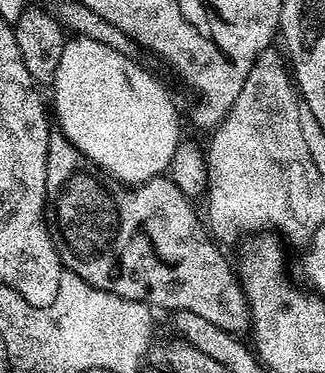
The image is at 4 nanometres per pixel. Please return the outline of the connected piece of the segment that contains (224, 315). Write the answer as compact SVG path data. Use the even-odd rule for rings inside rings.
M52 133L47 142L43 218L47 221L53 249L57 249L57 257L64 268L77 273L77 277L89 285L122 299L137 301L148 308L164 307L168 313L197 313L197 317L213 321L213 325L222 331L242 336L242 331L244 334L249 327L246 296L232 264L230 267L226 257L219 252L220 244L209 234L204 220L195 216L195 203L169 177L150 179L134 189L119 189L123 191L114 195L109 188L99 184L98 174L90 175L86 169L82 153L61 133Z

